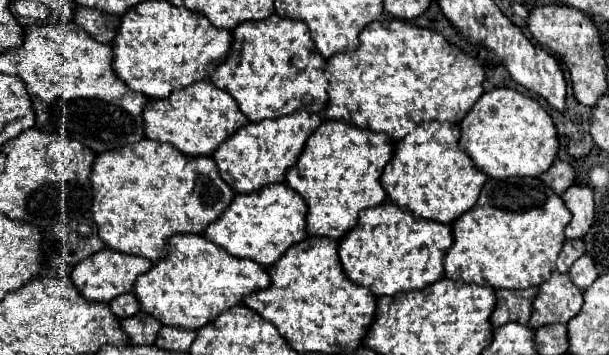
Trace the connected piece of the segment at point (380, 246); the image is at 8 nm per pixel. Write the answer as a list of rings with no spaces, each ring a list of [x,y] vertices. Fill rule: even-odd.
[[[386,202],[360,212],[358,224],[348,234],[342,236],[338,256],[340,256],[344,274],[350,278],[350,282],[370,288],[376,296],[394,296],[398,292],[422,290],[424,286],[440,280],[444,274],[442,256],[450,248],[450,244],[452,244],[452,226],[426,220],[426,218],[416,218],[410,212]]]

